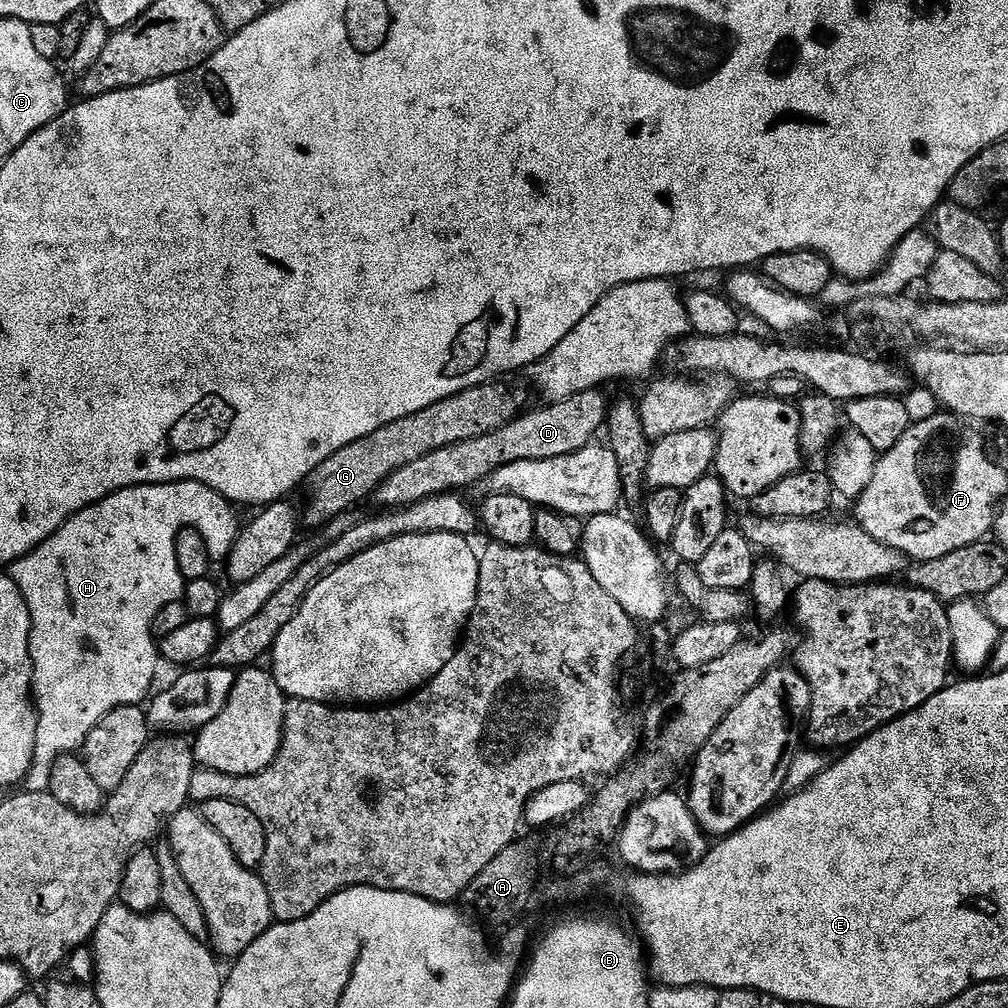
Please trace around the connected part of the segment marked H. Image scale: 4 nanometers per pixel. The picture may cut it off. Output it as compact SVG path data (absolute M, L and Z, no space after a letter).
M174 480L166 484L135 484L132 488L119 488L114 494L101 498L97 504L90 504L78 514L74 514L46 542L42 542L34 551L27 552L11 565L11 578L20 587L22 598L30 610L32 623L32 633L28 635L28 649L32 659L32 698L36 709L36 745L30 773L30 780L36 783L33 785L47 785L48 775L54 761L59 756L79 753L84 747L90 730L94 730L97 722L106 714L110 714L110 710L127 704L140 706L149 699L153 691L152 683L156 680L156 660L158 661L158 640L152 630L152 620L158 614L158 610L162 610L162 606L170 606L170 602L178 602L182 599L182 589L186 584L176 561L178 534L184 528L196 528L202 534L202 538L206 538L206 546L210 550L213 561L223 561L232 551L242 527L242 520L236 517L235 511L237 512L237 509L232 501L200 480Z

